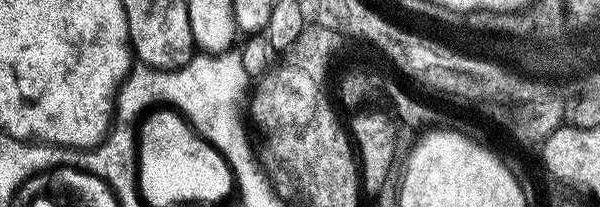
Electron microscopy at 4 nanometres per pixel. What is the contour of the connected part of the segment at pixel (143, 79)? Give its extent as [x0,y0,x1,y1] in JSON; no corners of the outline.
[106,51,256,182]

